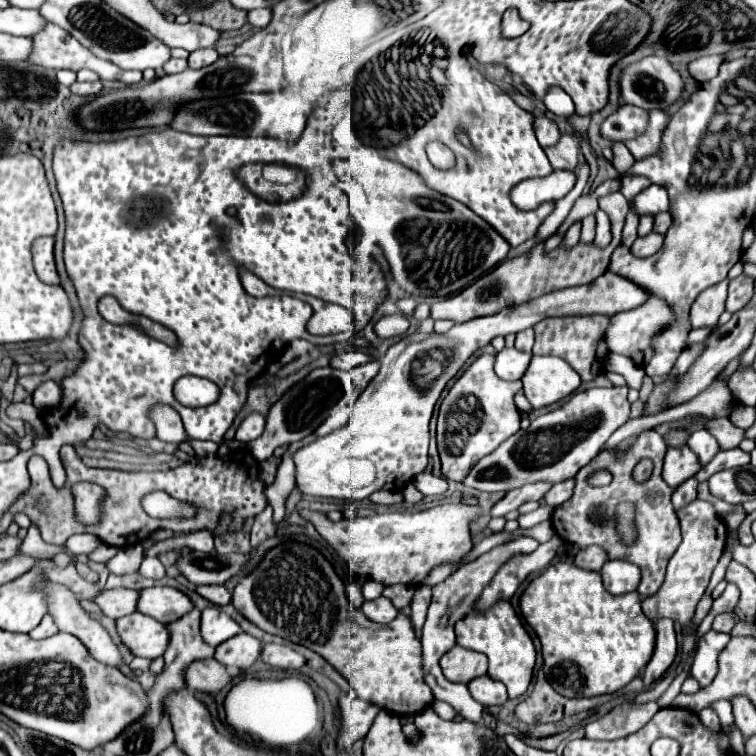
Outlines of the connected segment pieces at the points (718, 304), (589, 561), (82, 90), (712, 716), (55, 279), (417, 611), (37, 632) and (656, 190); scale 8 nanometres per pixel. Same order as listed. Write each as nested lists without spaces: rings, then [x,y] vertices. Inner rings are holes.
[[[729,279],[706,288],[702,294],[698,294],[696,302],[690,310],[690,324],[692,330],[696,328],[716,328],[718,318],[724,312],[724,298],[727,298]]]
[[[588,546],[588,550],[580,550],[576,556],[574,556],[574,564],[578,568],[584,568],[584,570],[600,570],[604,566],[604,562],[608,560],[608,556],[604,554],[604,550],[600,550],[600,546]]]
[[[96,80],[96,82],[74,82],[70,86],[70,90],[78,96],[96,96],[102,92],[102,82]]]
[[[712,708],[700,710],[700,712],[698,712],[698,718],[700,718],[700,722],[702,722],[708,730],[720,732],[720,720],[718,720],[718,714],[716,714]]]
[[[44,236],[34,240],[32,256],[34,256],[34,268],[38,272],[38,278],[46,284],[60,284],[60,276],[54,264],[54,238]]]
[[[426,586],[416,588],[414,598],[412,598],[412,602],[410,602],[410,610],[412,610],[412,612],[410,612],[410,620],[412,620],[412,626],[414,626],[416,632],[422,630],[422,624],[425,623],[431,598],[431,588],[426,588]]]
[[[44,616],[42,622],[30,632],[30,636],[36,638],[36,640],[48,638],[48,636],[52,636],[52,634],[56,634],[56,624],[52,624],[52,618],[50,618],[50,616]]]
[[[650,184],[646,190],[642,190],[636,198],[634,198],[634,210],[642,216],[642,214],[658,214],[670,208],[670,200],[668,194],[662,186]]]

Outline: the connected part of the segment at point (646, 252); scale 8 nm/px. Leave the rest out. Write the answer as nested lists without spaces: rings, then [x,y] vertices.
[[[650,232],[648,236],[638,236],[630,248],[630,252],[638,258],[648,258],[652,254],[656,254],[660,248],[662,248],[662,242],[664,242],[664,236],[662,234],[656,234],[656,232]]]

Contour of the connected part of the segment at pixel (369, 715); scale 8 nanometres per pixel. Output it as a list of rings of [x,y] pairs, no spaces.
[[[342,694],[342,736],[340,736],[340,744],[344,748],[352,748],[352,744],[358,738],[364,738],[378,714],[378,706],[374,706],[372,702],[364,702],[358,698],[350,698],[348,694]]]

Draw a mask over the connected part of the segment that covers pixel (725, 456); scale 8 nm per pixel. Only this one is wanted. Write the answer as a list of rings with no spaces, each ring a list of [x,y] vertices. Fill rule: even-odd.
[[[740,448],[722,450],[722,452],[716,454],[716,458],[714,458],[710,464],[706,464],[706,466],[700,468],[700,472],[696,474],[696,478],[698,478],[698,482],[704,482],[704,480],[710,478],[712,472],[719,472],[725,468],[741,468],[749,464],[749,462],[750,454],[742,452]]]

